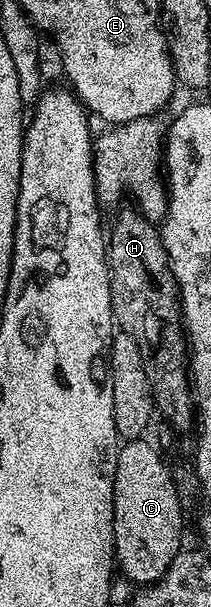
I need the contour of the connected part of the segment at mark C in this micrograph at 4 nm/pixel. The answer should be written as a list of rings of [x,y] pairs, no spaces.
[[[146,439],[127,440],[118,451],[114,480],[114,560],[121,576],[138,587],[161,581],[183,548],[182,520],[168,465]]]

